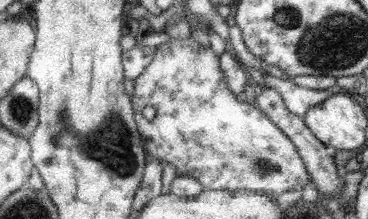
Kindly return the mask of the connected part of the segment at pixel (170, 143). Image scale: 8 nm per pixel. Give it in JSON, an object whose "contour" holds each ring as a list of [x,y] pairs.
{"contour":[[[193,38],[187,40],[171,39],[169,43],[157,46],[153,61],[145,68],[145,71],[136,78],[133,88],[135,122],[139,125],[139,133],[142,134],[143,141],[149,144],[146,146],[148,156],[157,158],[160,166],[175,166],[179,176],[189,176],[198,180],[205,189],[212,191],[241,191],[249,190],[259,192],[259,194],[269,194],[271,197],[277,197],[283,192],[295,190],[297,186],[305,186],[311,182],[309,172],[306,170],[306,164],[301,160],[299,152],[293,146],[291,138],[277,125],[273,124],[273,120],[269,122],[269,117],[261,112],[260,108],[254,108],[253,105],[246,101],[239,102],[230,92],[227,86],[226,76],[222,74],[219,57],[211,47],[201,47]]]}

